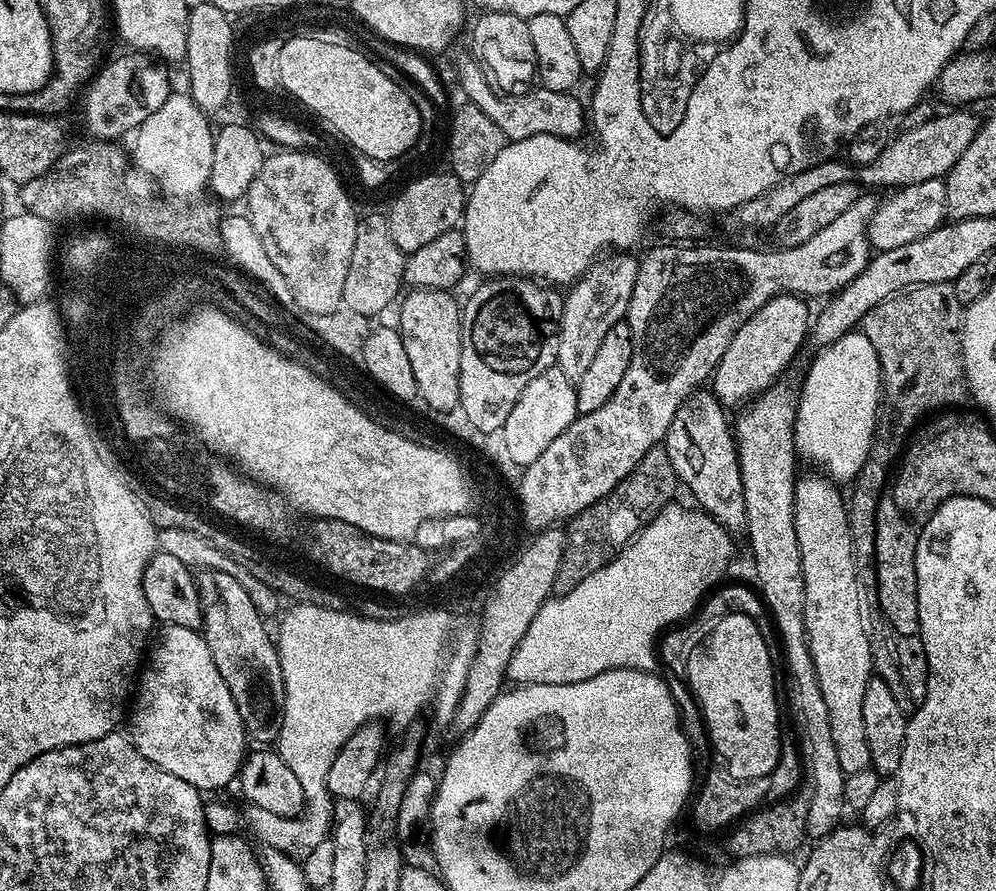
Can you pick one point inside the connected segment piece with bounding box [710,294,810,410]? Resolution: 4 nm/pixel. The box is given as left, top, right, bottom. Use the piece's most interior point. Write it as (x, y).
(762, 349)

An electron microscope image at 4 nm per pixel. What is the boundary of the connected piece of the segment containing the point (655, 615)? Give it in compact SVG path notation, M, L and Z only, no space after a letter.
M679 502L667 504L665 510L668 524L684 524L684 532L700 532L700 556L708 556L708 564L615 564L610 561L602 570L590 574L590 578L582 578L574 590L545 600L510 658L506 673L509 681L517 685L569 684L594 678L606 670L633 668L650 672L657 667L658 641L662 633L677 622L687 621L710 590L724 580L724 571L732 564L728 543L734 540L733 533L703 510L691 512Z

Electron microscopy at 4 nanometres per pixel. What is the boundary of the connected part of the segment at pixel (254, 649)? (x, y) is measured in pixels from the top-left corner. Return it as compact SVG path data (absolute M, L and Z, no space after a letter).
M205 567L196 576L200 605L204 615L202 635L210 646L210 658L218 666L218 674L230 686L230 698L242 714L242 726L249 741L268 746L279 741L284 717L284 679L280 656L276 652L273 633L268 632L265 617L254 608L247 588L230 574Z

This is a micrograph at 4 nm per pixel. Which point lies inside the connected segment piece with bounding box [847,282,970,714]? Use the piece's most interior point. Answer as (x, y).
(916, 333)

